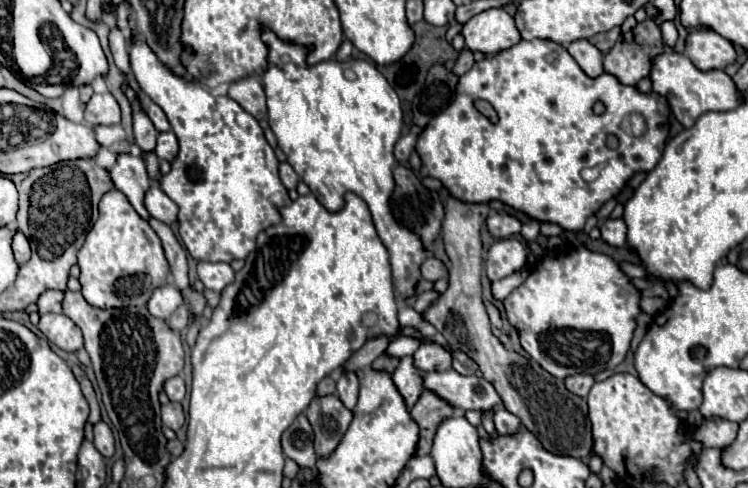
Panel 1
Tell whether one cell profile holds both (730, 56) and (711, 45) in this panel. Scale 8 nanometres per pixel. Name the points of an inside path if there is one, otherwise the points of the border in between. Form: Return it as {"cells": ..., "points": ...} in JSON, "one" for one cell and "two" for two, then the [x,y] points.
{"cells":"one","points":[[726,56]]}

